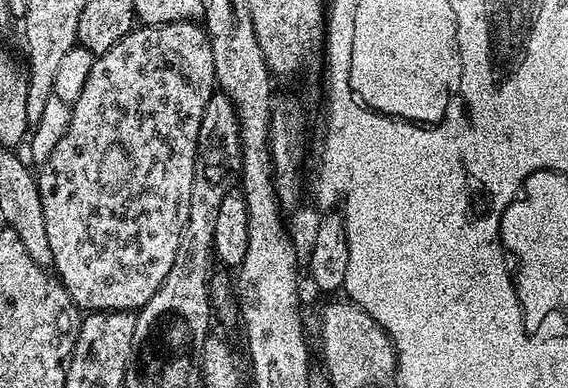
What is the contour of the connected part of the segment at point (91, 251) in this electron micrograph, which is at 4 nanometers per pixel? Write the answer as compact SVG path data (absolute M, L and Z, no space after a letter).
M178 22L175 24L147 24L134 27L132 32L128 32L111 50L107 50L102 56L96 57L91 66L91 74L87 74L87 82L83 86L83 94L71 106L70 124L66 128L66 133L49 149L49 157L45 160L41 172L36 173L37 189L39 198L43 202L43 223L47 225L47 238L51 245L51 258L53 259L52 271L55 273L61 285L71 294L71 298L76 302L77 307L89 312L127 312L130 310L140 310L144 304L163 286L163 278L167 278L171 270L171 262L175 262L175 250L179 250L179 238L183 234L183 226L187 226L187 210L191 210L191 182L195 178L195 154L197 153L197 143L199 142L199 126L203 122L203 114L207 110L207 102L215 94L217 79L215 78L215 58L211 55L211 42L209 35L206 34L204 27L197 22Z

